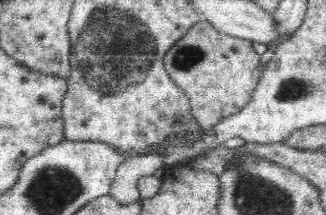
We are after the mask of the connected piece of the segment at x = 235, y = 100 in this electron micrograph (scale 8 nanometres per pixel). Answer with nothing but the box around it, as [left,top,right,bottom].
[163,20,266,130]

